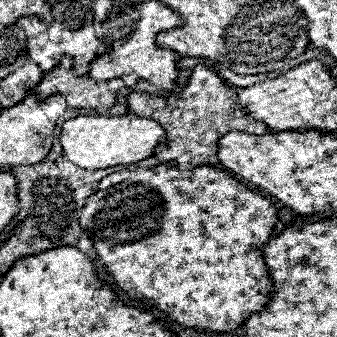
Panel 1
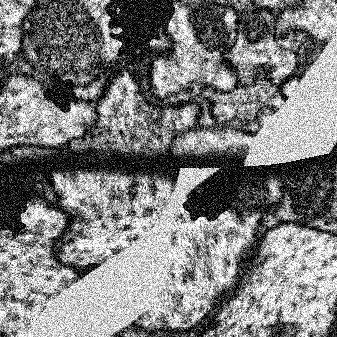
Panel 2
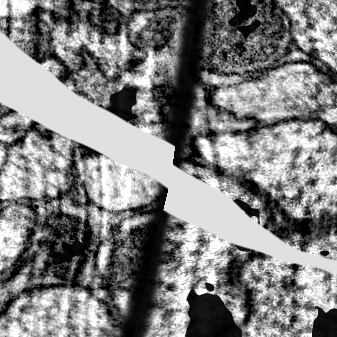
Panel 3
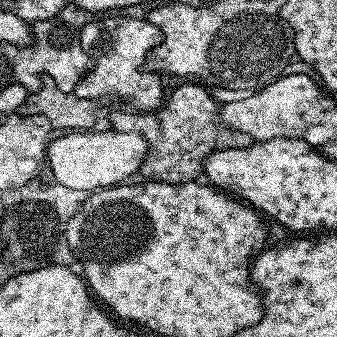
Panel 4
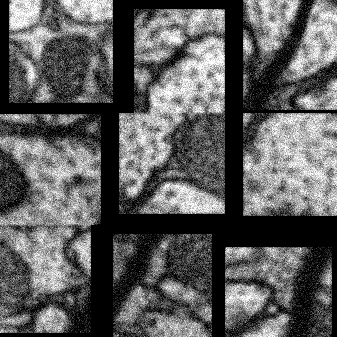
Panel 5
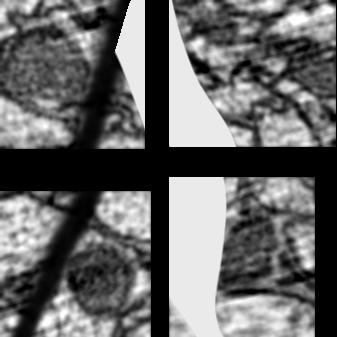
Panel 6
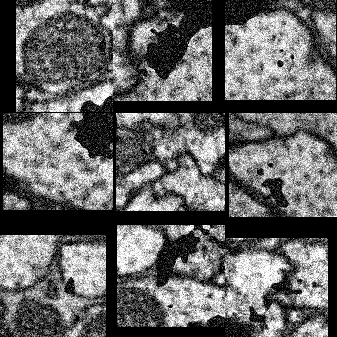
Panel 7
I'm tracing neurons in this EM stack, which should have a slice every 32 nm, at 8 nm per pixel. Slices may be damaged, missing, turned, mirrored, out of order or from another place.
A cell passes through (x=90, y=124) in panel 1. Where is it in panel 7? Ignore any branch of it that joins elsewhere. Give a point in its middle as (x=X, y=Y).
(x=88, y=269)

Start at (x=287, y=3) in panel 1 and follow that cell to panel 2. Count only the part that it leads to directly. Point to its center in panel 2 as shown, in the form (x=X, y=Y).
(x=72, y=30)

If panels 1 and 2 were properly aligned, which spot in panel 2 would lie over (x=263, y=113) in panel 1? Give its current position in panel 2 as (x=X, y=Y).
(x=68, y=133)

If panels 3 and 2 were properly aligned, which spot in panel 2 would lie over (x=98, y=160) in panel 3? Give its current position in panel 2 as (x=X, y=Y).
(x=242, y=136)

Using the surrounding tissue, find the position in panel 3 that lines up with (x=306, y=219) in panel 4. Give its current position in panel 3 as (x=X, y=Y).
(x=306, y=209)

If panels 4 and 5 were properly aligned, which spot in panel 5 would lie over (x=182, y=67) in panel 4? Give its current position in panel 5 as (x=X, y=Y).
(x=53, y=287)

